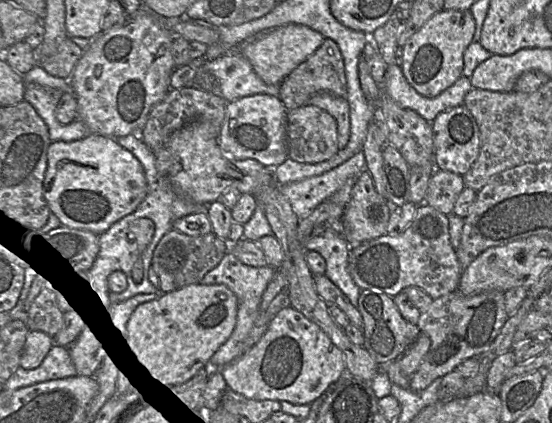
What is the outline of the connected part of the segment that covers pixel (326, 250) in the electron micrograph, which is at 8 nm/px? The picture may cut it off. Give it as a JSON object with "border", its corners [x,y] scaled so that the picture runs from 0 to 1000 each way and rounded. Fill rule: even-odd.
{"border":[[[596,539],[583,556],[560,567],[553,577],[553,589],[556,593],[572,593],[589,612],[589,650],[647,728],[654,683],[643,671],[630,638],[634,579],[623,558]]]}

